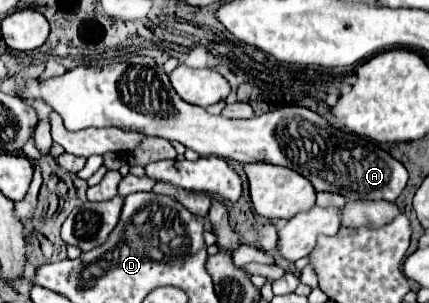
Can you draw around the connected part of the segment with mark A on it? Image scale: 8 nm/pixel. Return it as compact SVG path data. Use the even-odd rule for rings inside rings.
M130 56L124 62L110 64L104 68L86 68L78 66L74 70L68 70L64 76L50 78L46 82L30 80L26 86L26 98L34 100L40 98L48 102L62 118L68 130L82 130L82 128L106 128L106 126L118 126L124 130L142 132L146 136L158 136L166 140L176 140L184 144L186 148L198 152L200 156L220 156L230 158L242 164L248 162L268 162L276 166L286 166L290 170L296 170L304 178L308 178L316 192L334 192L342 194L348 200L386 200L386 198L398 198L408 182L406 168L394 160L388 152L378 148L372 140L354 136L350 132L332 128L330 124L322 124L322 116L310 112L302 106L282 106L272 112L266 112L262 116L254 116L250 120L230 120L214 114L208 114L204 108L198 108L194 104L184 102L172 88L168 74L148 56Z

